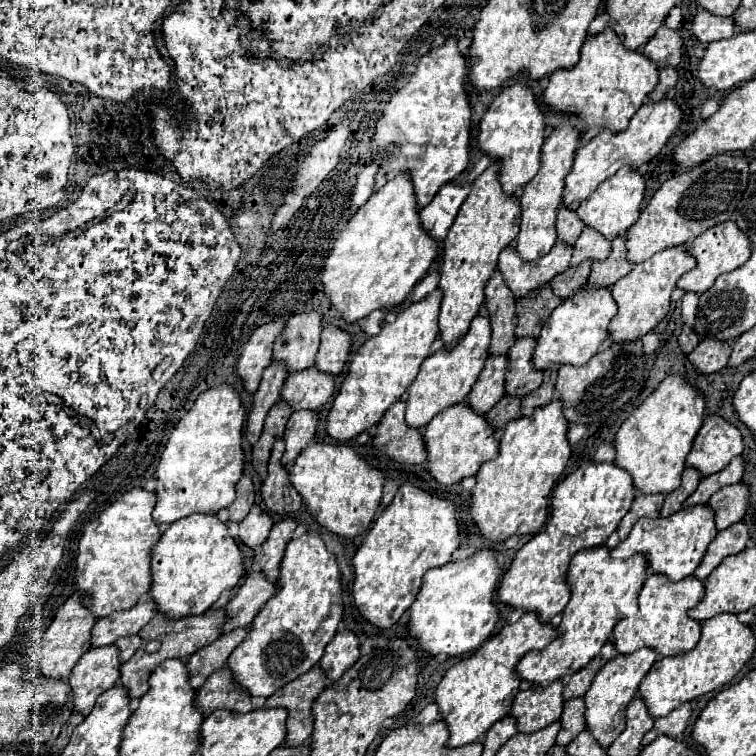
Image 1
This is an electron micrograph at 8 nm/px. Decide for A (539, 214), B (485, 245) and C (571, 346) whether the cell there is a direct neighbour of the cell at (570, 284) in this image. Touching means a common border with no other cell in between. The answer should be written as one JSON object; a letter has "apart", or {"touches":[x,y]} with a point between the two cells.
{"A":"apart","B":"apart","C":{"touches":[575,293]}}

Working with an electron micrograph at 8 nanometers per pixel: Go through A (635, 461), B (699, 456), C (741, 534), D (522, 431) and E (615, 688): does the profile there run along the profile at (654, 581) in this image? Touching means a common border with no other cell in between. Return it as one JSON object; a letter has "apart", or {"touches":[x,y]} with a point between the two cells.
{"A":"apart","B":"apart","C":{"touches":[697,578]},"D":"apart","E":{"touches":[641,649]}}

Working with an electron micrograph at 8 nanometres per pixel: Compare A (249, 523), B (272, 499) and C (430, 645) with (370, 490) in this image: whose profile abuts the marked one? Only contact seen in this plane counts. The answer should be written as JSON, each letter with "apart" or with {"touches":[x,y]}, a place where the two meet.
{"A":"apart","B":{"touches":[294,488]},"C":"apart"}

